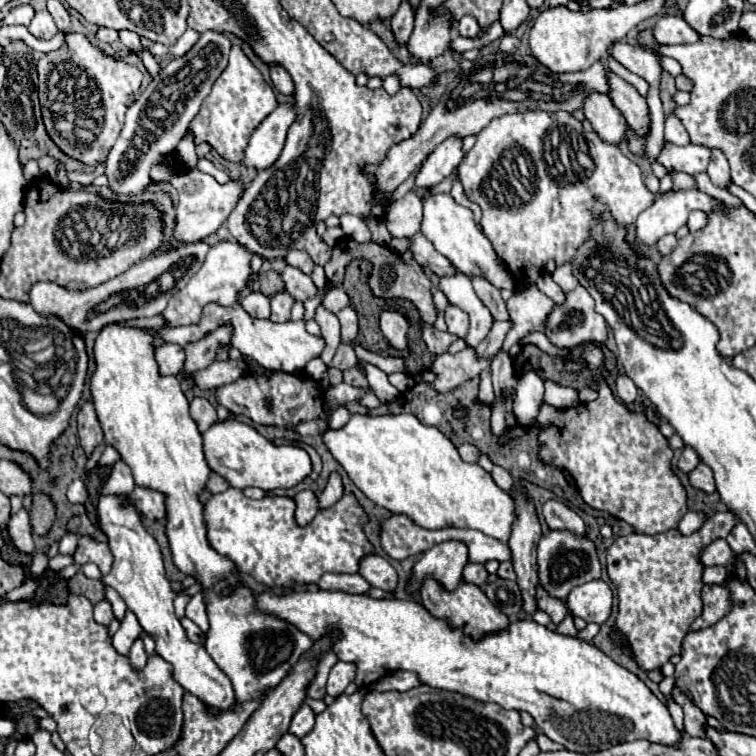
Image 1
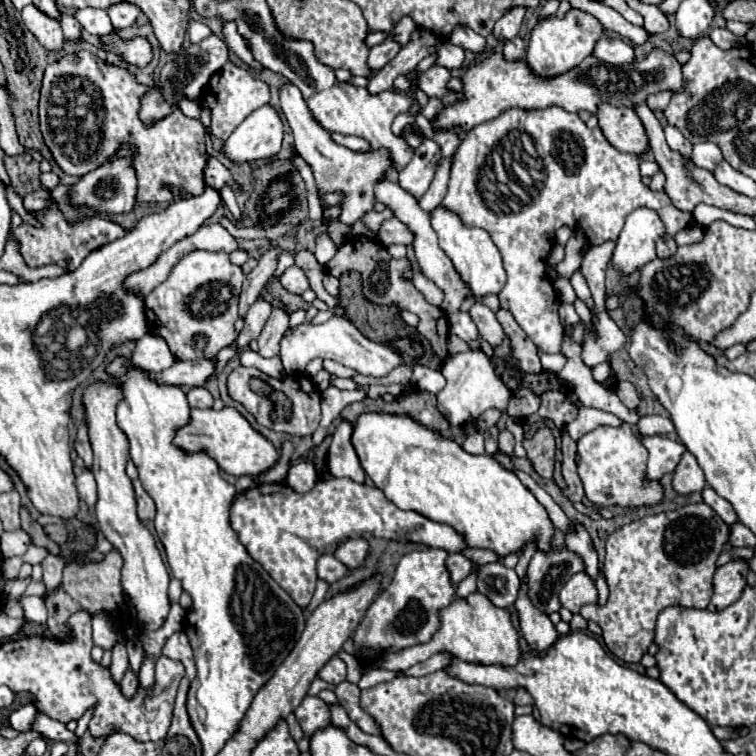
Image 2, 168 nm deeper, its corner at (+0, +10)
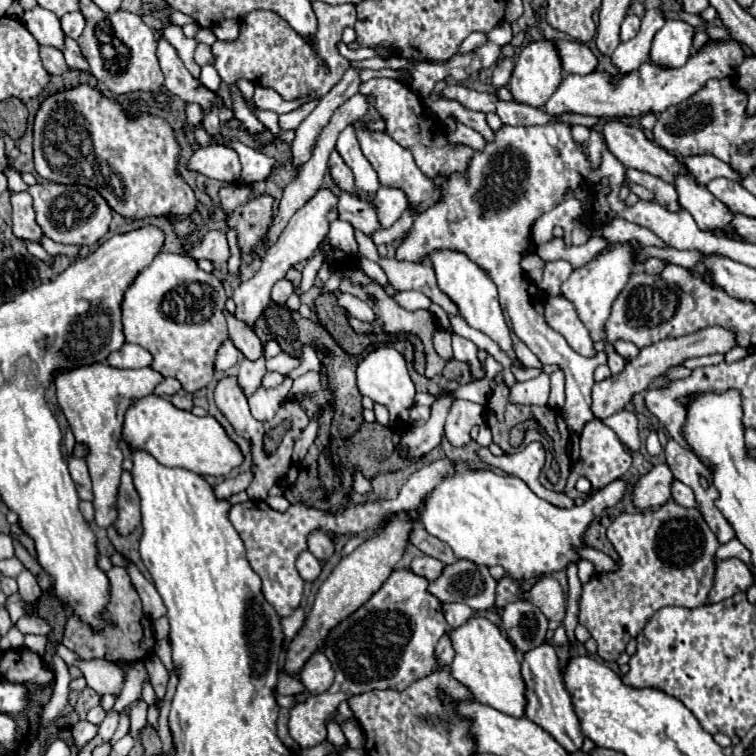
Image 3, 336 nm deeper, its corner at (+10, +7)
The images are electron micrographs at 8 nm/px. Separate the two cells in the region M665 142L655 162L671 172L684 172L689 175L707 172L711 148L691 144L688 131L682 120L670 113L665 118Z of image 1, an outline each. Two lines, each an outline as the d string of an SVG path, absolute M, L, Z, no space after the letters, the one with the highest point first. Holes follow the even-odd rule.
M674 112L665 118L664 137L665 142L675 143L678 144L678 146L691 144L688 131L686 131L682 120L674 115Z
M664 142L655 162L671 172L684 172L689 175L707 172L711 157L711 148L702 145L689 144L678 146L675 143Z

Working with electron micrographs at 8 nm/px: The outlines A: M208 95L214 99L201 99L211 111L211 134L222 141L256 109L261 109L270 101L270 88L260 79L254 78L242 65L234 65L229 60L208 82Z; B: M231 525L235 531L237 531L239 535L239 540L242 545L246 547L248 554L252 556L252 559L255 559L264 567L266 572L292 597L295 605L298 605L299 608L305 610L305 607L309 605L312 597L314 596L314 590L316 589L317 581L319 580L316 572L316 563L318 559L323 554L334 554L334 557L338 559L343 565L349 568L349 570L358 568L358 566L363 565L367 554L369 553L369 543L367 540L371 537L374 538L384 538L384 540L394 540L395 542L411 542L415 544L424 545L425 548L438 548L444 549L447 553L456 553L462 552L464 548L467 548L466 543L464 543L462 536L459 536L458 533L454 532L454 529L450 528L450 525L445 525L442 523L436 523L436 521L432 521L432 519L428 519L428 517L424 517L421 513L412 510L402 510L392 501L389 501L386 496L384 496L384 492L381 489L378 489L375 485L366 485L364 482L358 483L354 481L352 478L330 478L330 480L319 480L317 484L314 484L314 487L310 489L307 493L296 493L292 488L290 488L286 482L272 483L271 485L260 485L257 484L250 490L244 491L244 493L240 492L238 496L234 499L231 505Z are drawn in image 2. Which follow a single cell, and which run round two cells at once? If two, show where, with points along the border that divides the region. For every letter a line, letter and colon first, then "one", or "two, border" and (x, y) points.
A: one
B: two, border (366, 540), (361, 537), (346, 538), (333, 553)

